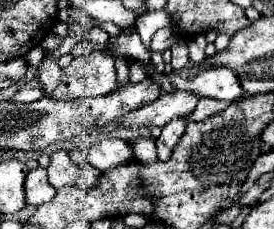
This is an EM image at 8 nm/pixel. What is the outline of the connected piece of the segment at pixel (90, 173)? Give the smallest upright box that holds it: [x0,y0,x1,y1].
[78,165,100,189]

